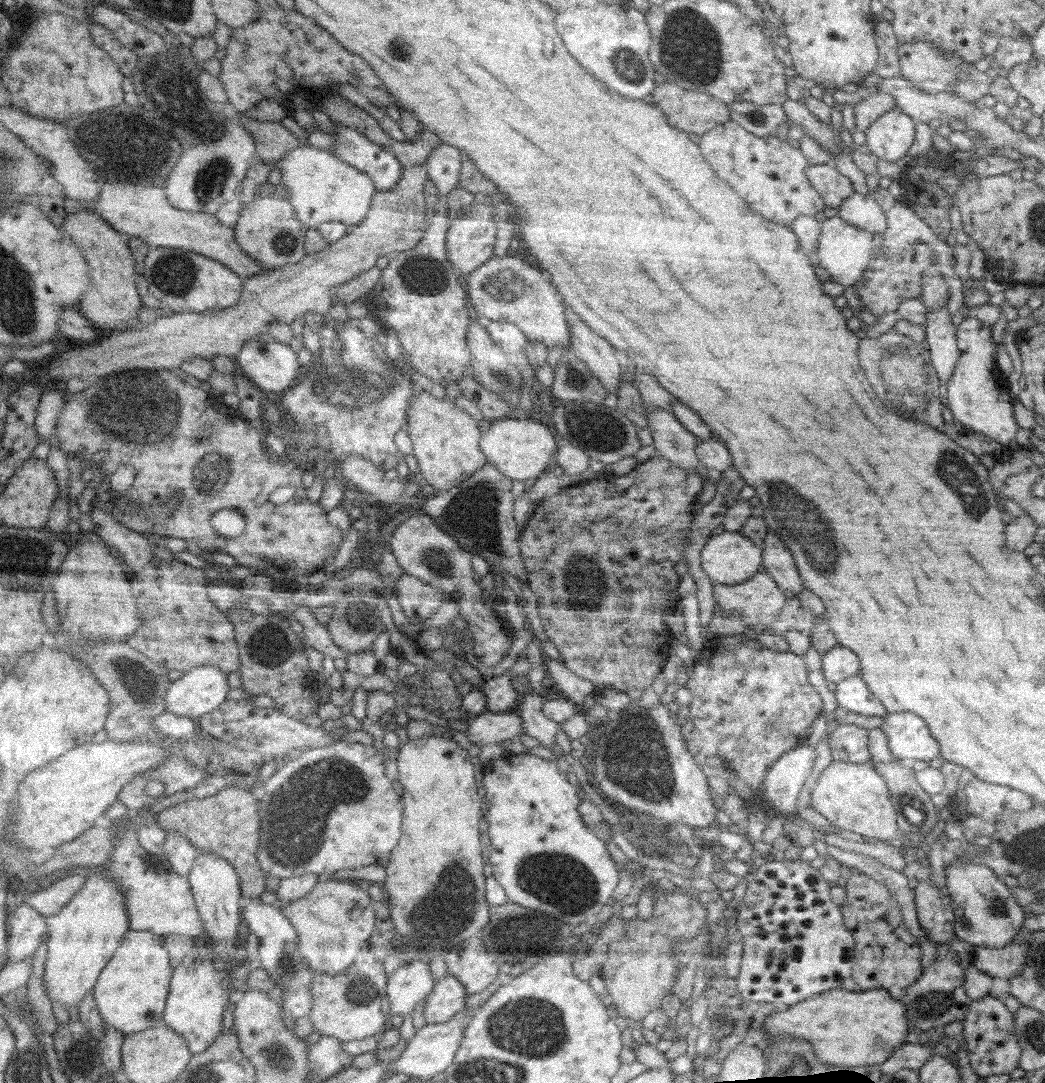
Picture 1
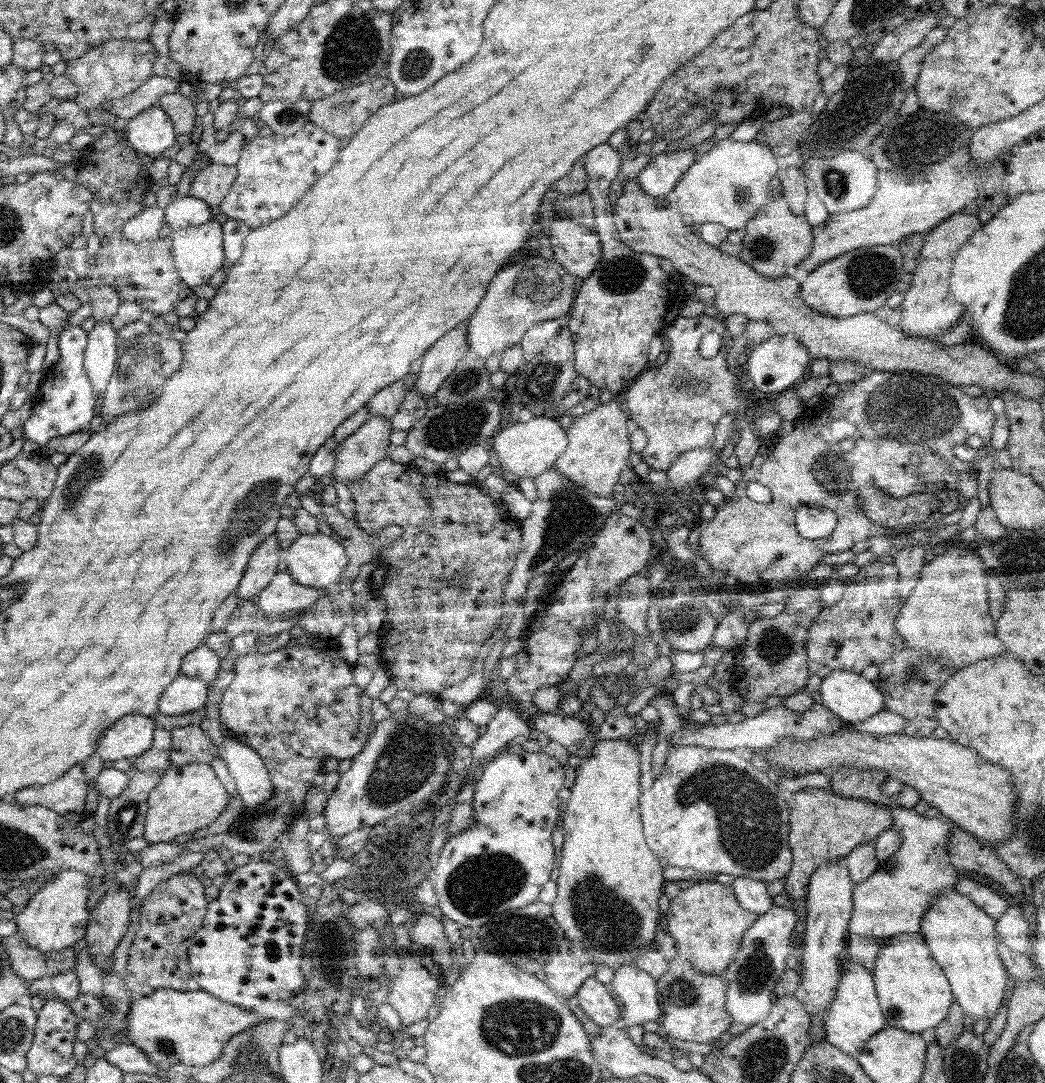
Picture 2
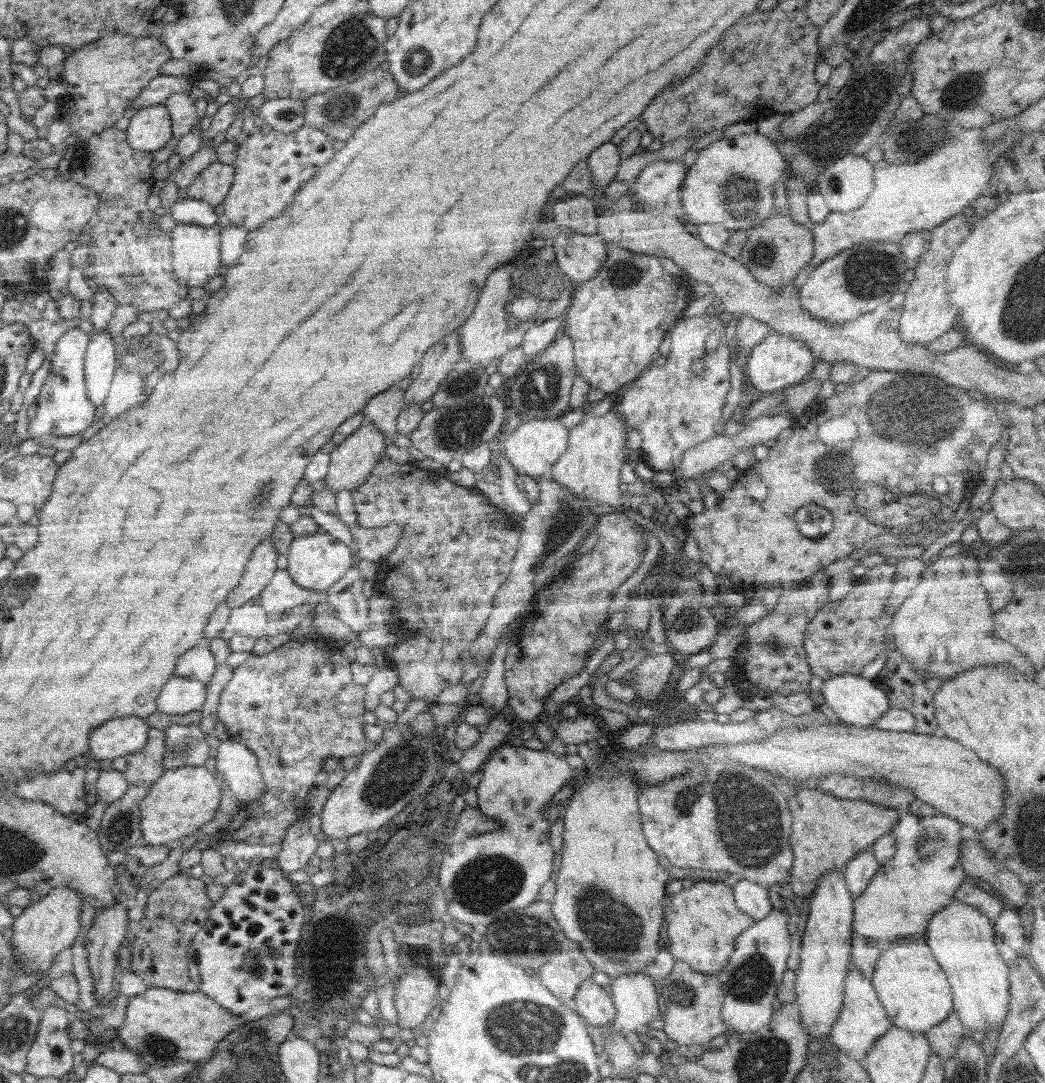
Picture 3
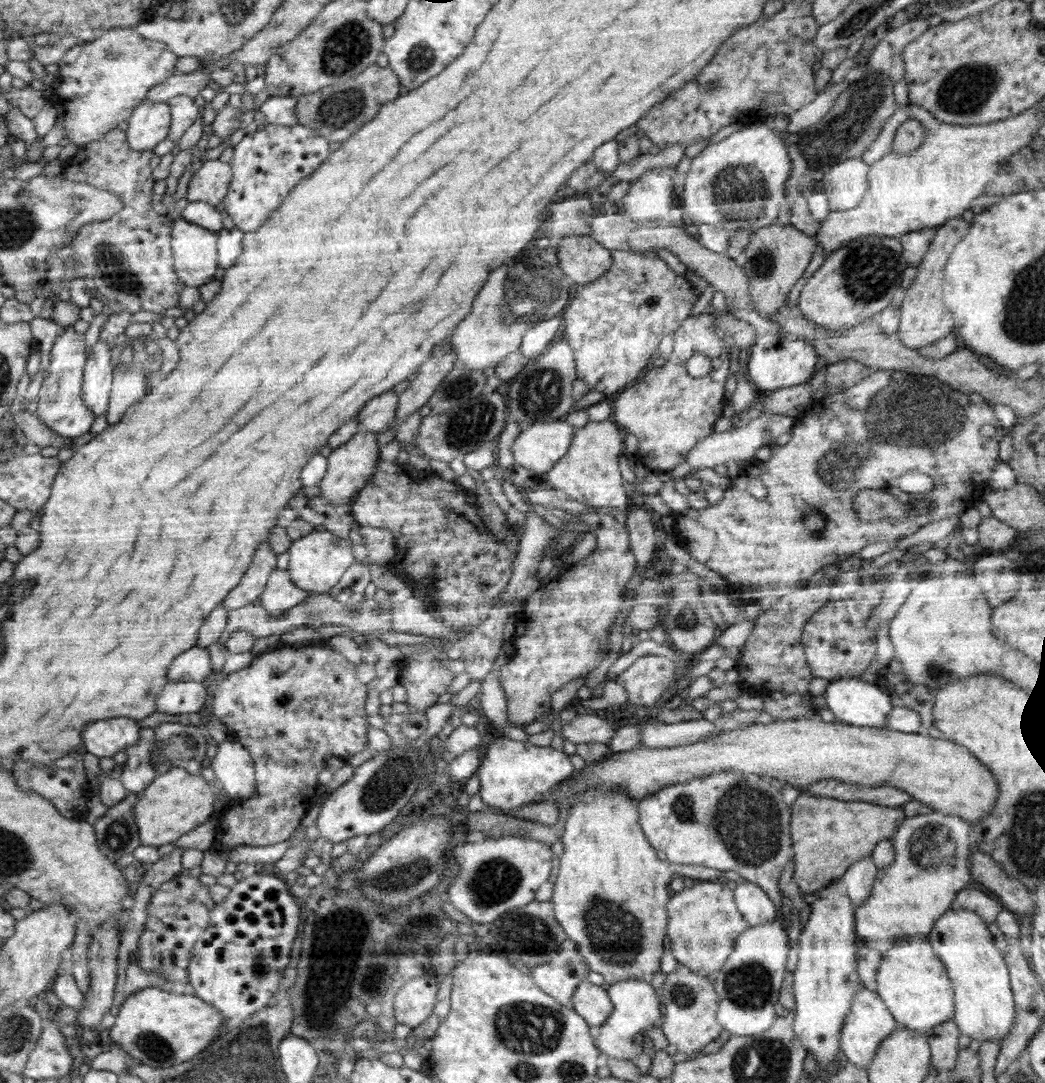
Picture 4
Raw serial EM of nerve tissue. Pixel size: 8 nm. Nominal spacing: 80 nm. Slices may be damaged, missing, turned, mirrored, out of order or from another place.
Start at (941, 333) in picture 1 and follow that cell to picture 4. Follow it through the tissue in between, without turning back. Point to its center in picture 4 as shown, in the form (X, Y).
(98, 372)

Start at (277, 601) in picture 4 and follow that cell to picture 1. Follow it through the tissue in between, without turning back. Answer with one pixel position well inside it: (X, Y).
(753, 601)

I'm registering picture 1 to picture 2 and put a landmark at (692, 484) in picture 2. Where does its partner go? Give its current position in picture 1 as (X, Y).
(352, 484)

